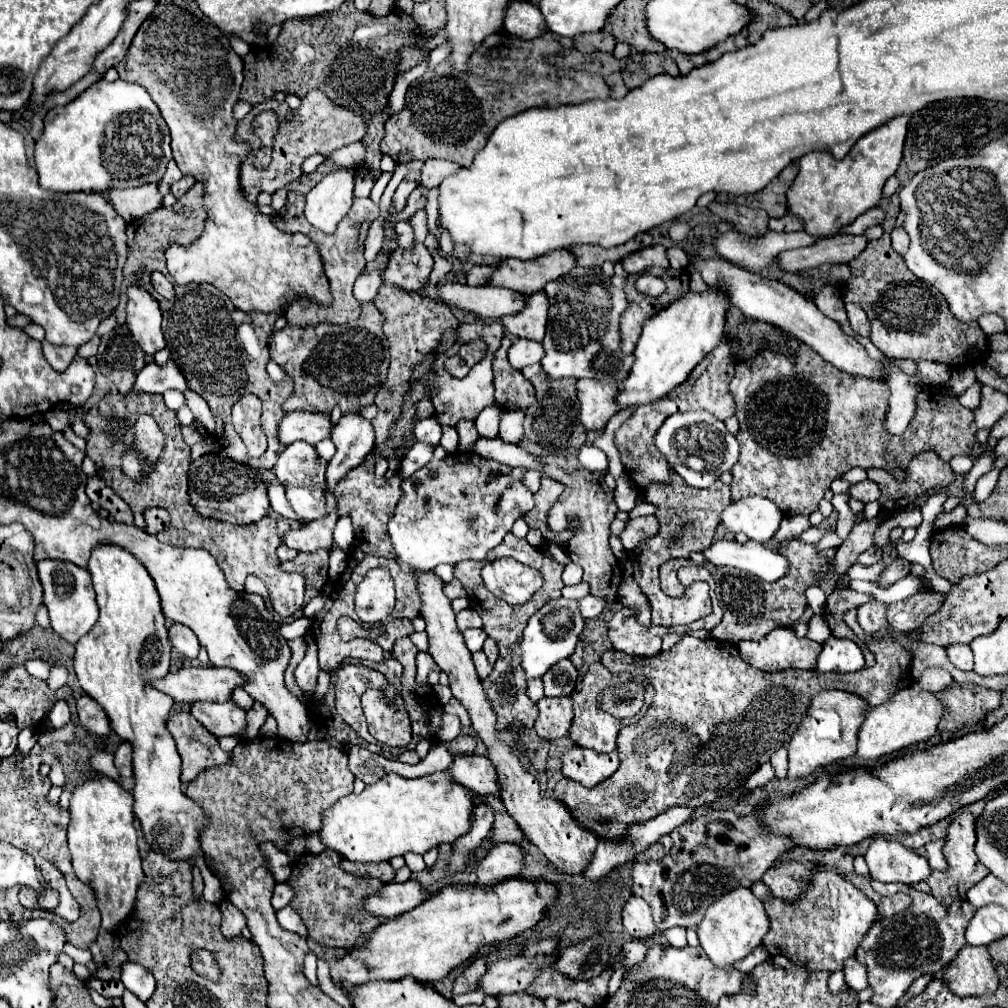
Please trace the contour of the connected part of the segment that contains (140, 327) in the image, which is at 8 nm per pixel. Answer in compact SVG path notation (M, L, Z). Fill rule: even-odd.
M132 286L128 288L128 328L146 356L154 356L156 352L166 348L166 340L162 336L162 314L156 298L152 298L144 288Z

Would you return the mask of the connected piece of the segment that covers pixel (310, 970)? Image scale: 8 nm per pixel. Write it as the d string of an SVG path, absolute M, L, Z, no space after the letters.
M312 950L304 958L303 972L306 974L306 978L308 978L310 984L314 984L314 986L318 984L318 978L316 978L316 954Z

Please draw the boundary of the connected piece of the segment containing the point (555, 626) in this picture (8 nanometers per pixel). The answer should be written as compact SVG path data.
M550 600L546 602L530 620L528 626L524 630L524 638L522 638L522 668L526 674L526 682L534 680L534 678L542 678L550 666L554 666L558 660L568 658L578 642L578 636L584 628L584 620L578 612L578 604L576 600Z

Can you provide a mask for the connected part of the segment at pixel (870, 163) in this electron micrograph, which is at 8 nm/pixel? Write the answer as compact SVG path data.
M894 116L872 132L864 134L842 160L836 160L828 150L804 154L798 164L800 172L794 186L788 190L788 212L804 220L804 230L812 236L836 234L856 216L876 206L882 198L884 182L898 170L908 128L908 116Z

